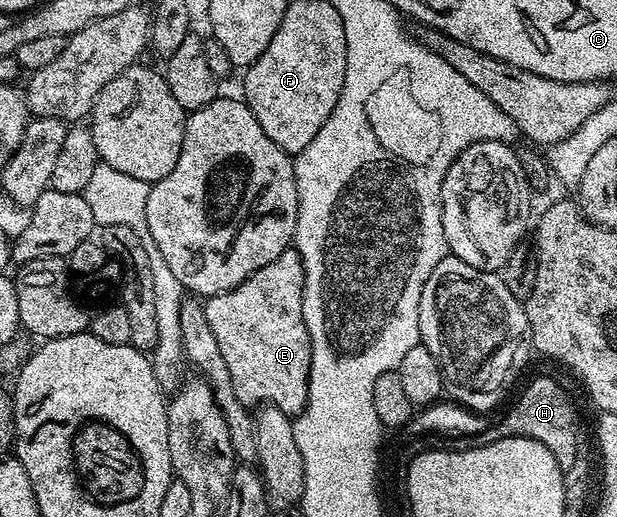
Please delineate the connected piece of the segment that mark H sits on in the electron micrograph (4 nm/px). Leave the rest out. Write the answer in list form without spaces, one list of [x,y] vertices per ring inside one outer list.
[[[533,379],[525,387],[525,392],[517,399],[517,404],[498,421],[489,425],[485,431],[475,433],[463,433],[462,435],[450,434],[425,434],[415,439],[418,448],[426,451],[466,451],[467,449],[483,449],[483,445],[491,445],[495,441],[499,441],[503,437],[527,437],[539,441],[543,445],[547,445],[547,449],[551,449],[551,453],[555,457],[555,461],[562,469],[566,469],[574,464],[575,457],[582,450],[581,435],[577,432],[577,411],[573,408],[573,399],[556,383],[553,379]]]

